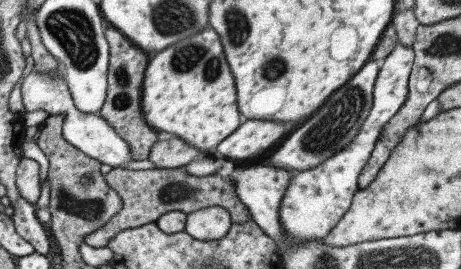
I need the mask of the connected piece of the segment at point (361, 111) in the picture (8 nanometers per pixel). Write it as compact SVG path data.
M384 59L367 62L343 88L339 88L321 110L307 120L299 130L295 130L275 152L270 156L271 166L281 170L311 170L319 166L330 156L343 150L356 136L370 113L373 104L374 82Z

